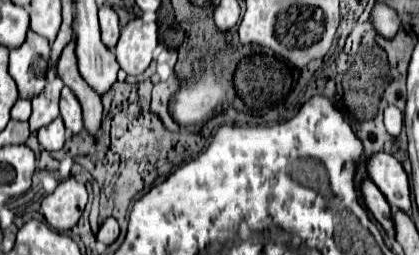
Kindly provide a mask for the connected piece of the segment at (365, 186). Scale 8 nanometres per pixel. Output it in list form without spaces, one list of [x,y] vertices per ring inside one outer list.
[[[371,179],[361,181],[361,193],[363,193],[365,207],[373,213],[373,217],[381,223],[385,233],[393,239],[395,231],[391,229],[391,207],[387,205],[387,199],[383,197],[383,193],[375,187],[375,183]]]

